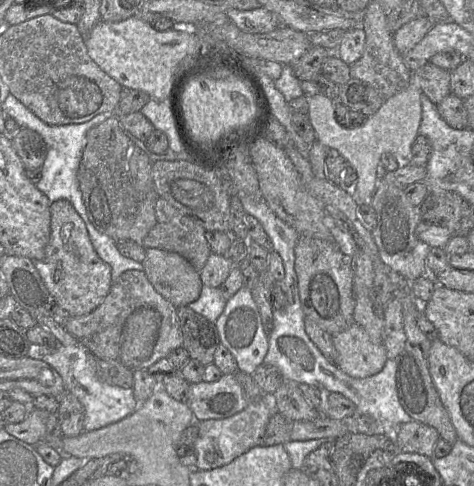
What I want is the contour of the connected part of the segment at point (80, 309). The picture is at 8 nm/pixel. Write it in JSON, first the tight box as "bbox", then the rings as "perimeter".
{"bbox":[35,199,111,317],"perimeter":[[[59,199],[50,203],[50,238],[43,260],[35,260],[47,290],[67,317],[84,316],[97,308],[110,291],[111,267],[95,251],[86,226],[73,205]]]}

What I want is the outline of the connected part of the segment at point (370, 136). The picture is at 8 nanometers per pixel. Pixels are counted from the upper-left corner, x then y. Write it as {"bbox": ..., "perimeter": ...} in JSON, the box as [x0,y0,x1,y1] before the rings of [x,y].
{"bbox":[306,74,422,205],"perimeter":[[[412,74],[412,83],[406,89],[386,100],[364,124],[353,129],[344,128],[335,120],[333,100],[320,93],[306,97],[309,120],[316,134],[316,141],[337,150],[357,172],[358,179],[351,192],[358,205],[371,204],[378,184],[378,164],[384,154],[392,154],[400,167],[410,164],[411,148],[419,134],[418,129],[422,116],[421,95],[422,91],[415,84]]]}

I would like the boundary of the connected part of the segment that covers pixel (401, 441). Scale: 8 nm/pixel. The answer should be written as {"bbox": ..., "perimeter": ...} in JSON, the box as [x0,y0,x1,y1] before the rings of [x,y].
{"bbox":[396,420,439,457],"perimeter":[[[415,420],[396,429],[396,445],[402,452],[434,457],[434,448],[439,439],[439,433],[435,428]]]}

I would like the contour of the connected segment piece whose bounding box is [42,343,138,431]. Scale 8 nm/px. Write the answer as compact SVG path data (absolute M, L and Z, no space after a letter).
M60 344L53 354L43 357L43 361L61 376L65 392L72 393L84 408L84 431L93 431L116 423L132 414L138 407L133 387L124 389L101 382L95 373L96 357L82 344L72 346Z

